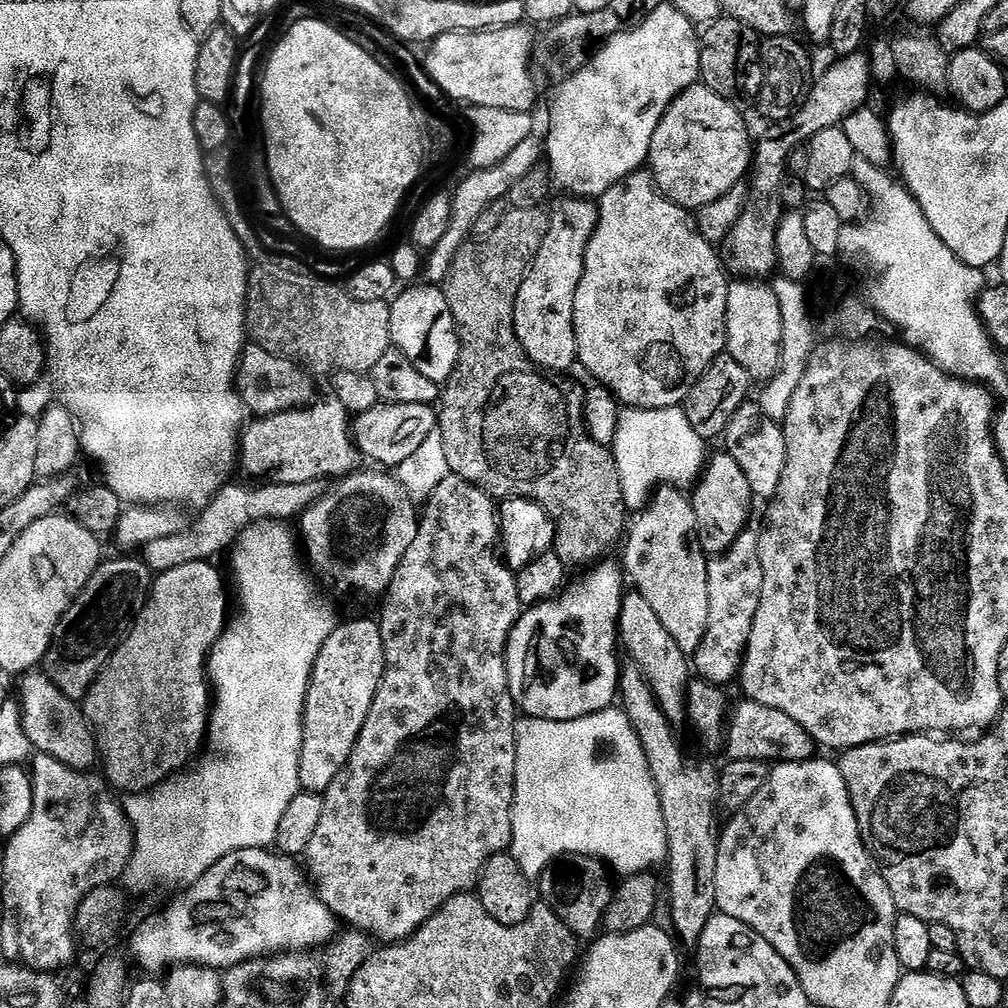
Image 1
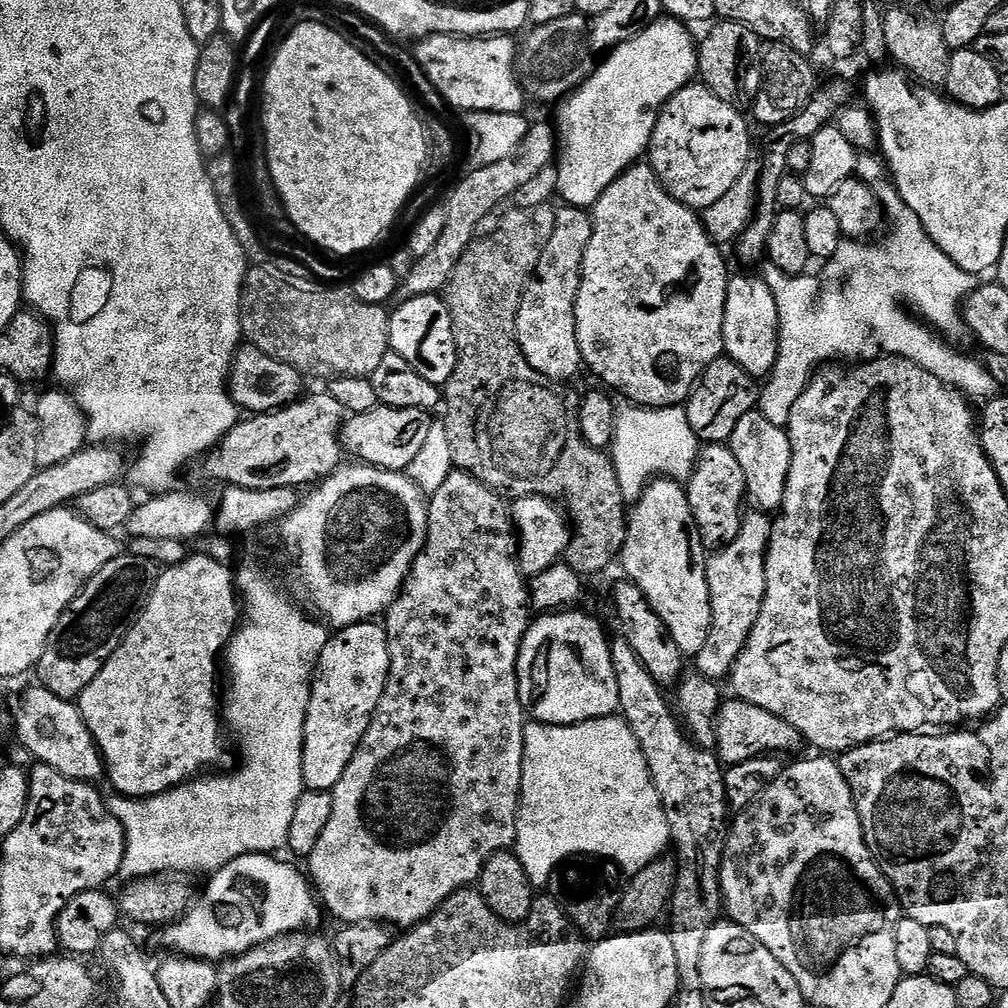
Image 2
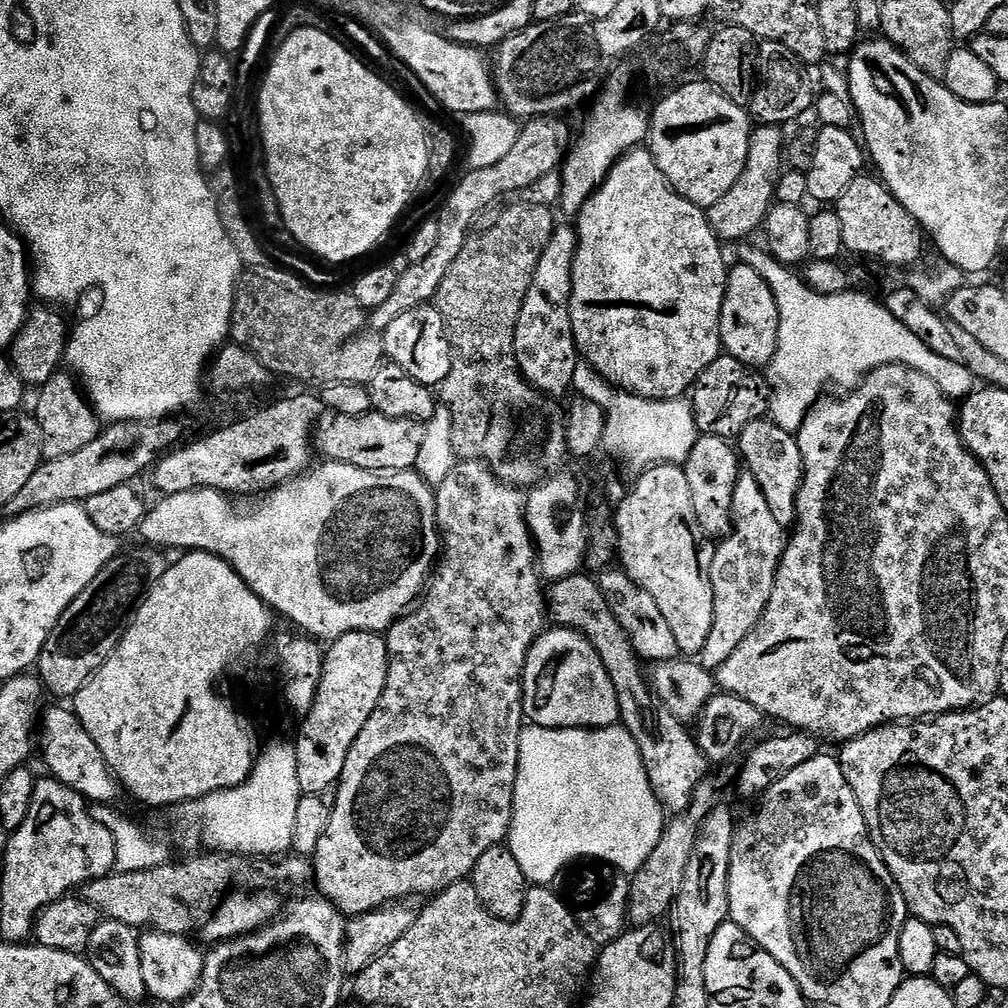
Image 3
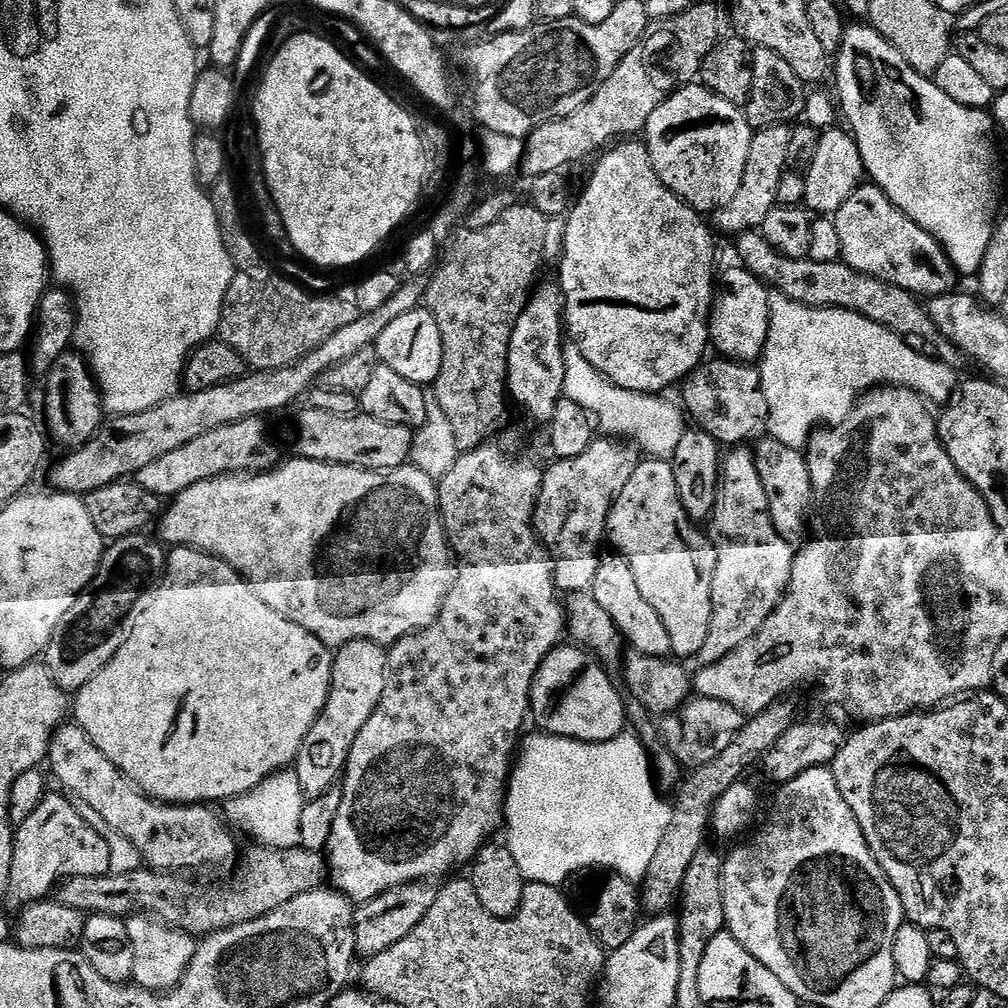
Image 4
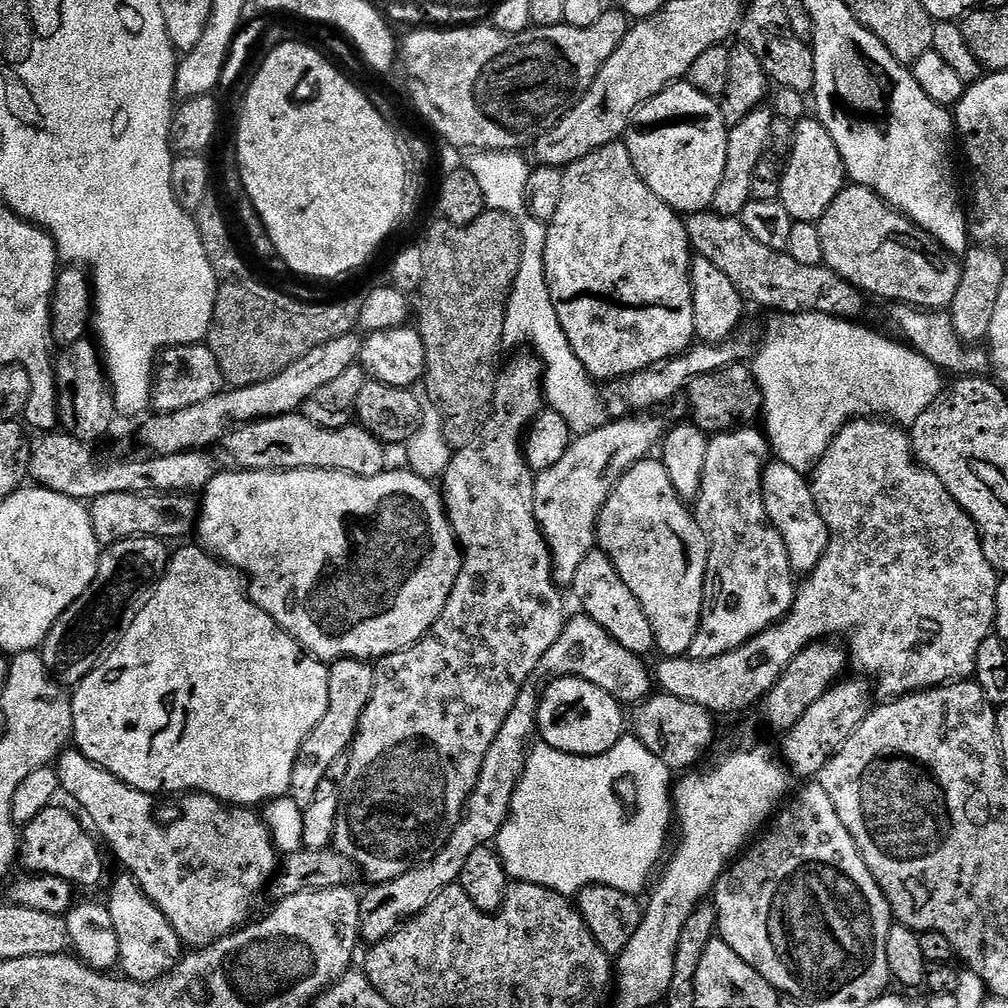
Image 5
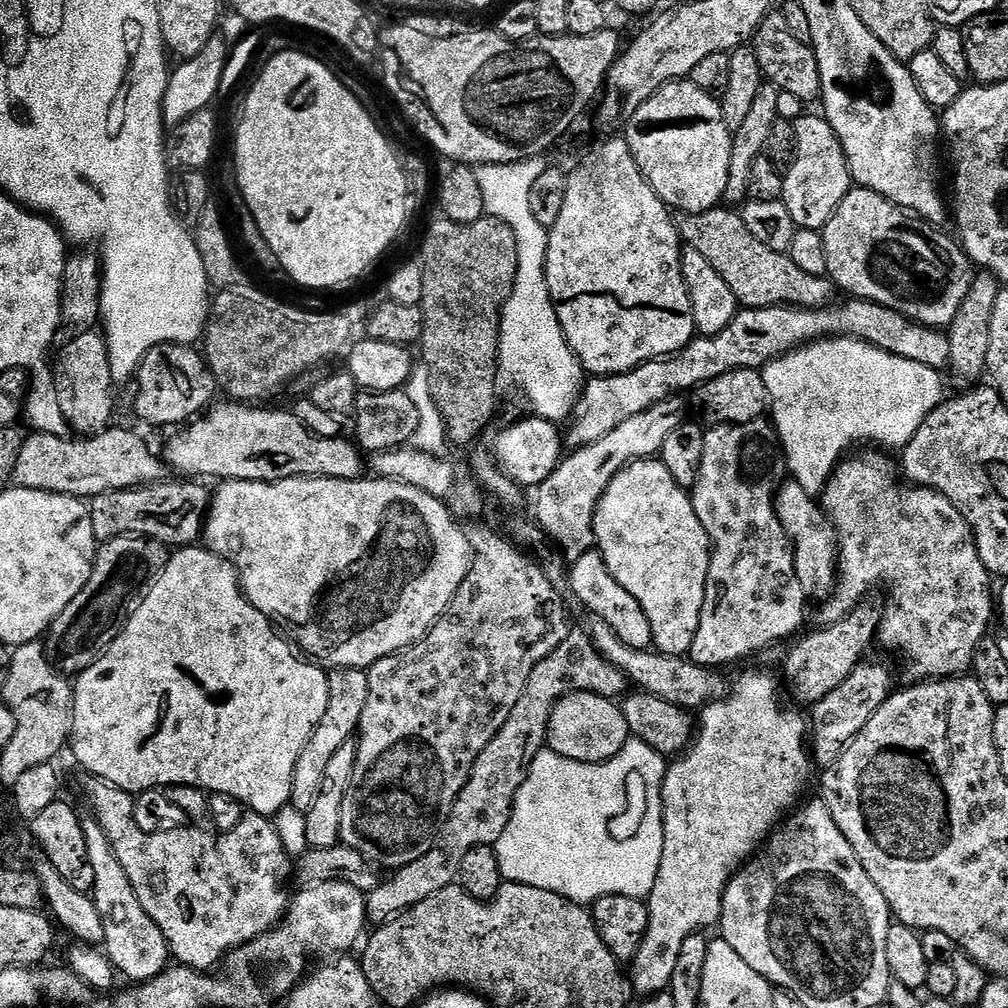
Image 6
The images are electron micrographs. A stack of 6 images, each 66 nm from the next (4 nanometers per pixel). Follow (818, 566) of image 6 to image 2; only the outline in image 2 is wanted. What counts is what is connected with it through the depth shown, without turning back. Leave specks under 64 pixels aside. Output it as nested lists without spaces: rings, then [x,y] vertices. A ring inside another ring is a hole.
[[[754,410],[734,426],[730,441],[734,458],[742,466],[744,481],[748,487],[747,495],[756,499],[755,507],[772,514],[780,509],[786,494],[786,478],[790,474],[790,438],[787,431],[778,426],[763,411]]]

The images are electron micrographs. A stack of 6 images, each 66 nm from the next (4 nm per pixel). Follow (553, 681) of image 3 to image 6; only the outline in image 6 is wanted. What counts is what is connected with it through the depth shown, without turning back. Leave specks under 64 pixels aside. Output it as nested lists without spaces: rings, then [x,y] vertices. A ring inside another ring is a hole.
[[[571,692],[569,696],[563,696],[554,706],[546,729],[546,744],[554,754],[562,754],[562,758],[570,758],[574,762],[586,762],[589,766],[603,766],[629,743],[630,733],[621,705],[615,699],[596,692]]]

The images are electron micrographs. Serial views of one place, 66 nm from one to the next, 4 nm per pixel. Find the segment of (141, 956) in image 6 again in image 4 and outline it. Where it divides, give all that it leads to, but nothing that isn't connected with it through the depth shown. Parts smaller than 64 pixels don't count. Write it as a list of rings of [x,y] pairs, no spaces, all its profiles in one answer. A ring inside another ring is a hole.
[[[148,914],[127,917],[125,928],[132,951],[132,980],[139,987],[148,988],[151,992],[166,992],[184,977],[196,953],[197,937],[180,928],[171,928],[163,920]]]

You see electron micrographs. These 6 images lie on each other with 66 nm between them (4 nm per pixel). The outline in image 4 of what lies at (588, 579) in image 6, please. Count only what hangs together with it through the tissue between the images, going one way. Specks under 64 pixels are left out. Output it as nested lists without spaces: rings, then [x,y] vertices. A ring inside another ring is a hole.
[[[619,554],[611,555],[597,563],[590,581],[590,595],[598,602],[598,606],[602,606],[602,610],[606,610],[606,614],[610,614],[623,643],[631,651],[640,652],[643,656],[667,657],[671,651],[670,638],[662,626],[662,620],[658,614],[654,614],[654,608],[646,602],[646,598],[642,598],[638,584],[634,582],[634,576],[622,557]]]

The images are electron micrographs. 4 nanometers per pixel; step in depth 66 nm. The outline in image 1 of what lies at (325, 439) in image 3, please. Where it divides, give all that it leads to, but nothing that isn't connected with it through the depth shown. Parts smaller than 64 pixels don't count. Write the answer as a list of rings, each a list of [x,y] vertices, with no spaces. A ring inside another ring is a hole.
[[[381,402],[359,413],[354,420],[354,439],[365,457],[380,464],[398,466],[414,454],[438,428],[438,412],[429,404],[389,404]]]

